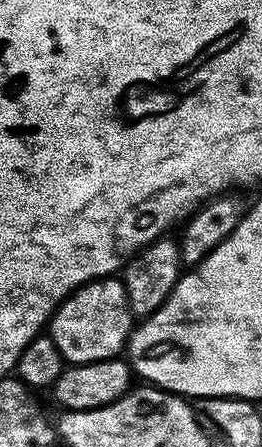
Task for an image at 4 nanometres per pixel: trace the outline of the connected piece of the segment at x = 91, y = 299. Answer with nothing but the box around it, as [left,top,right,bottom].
[49,278,132,365]

